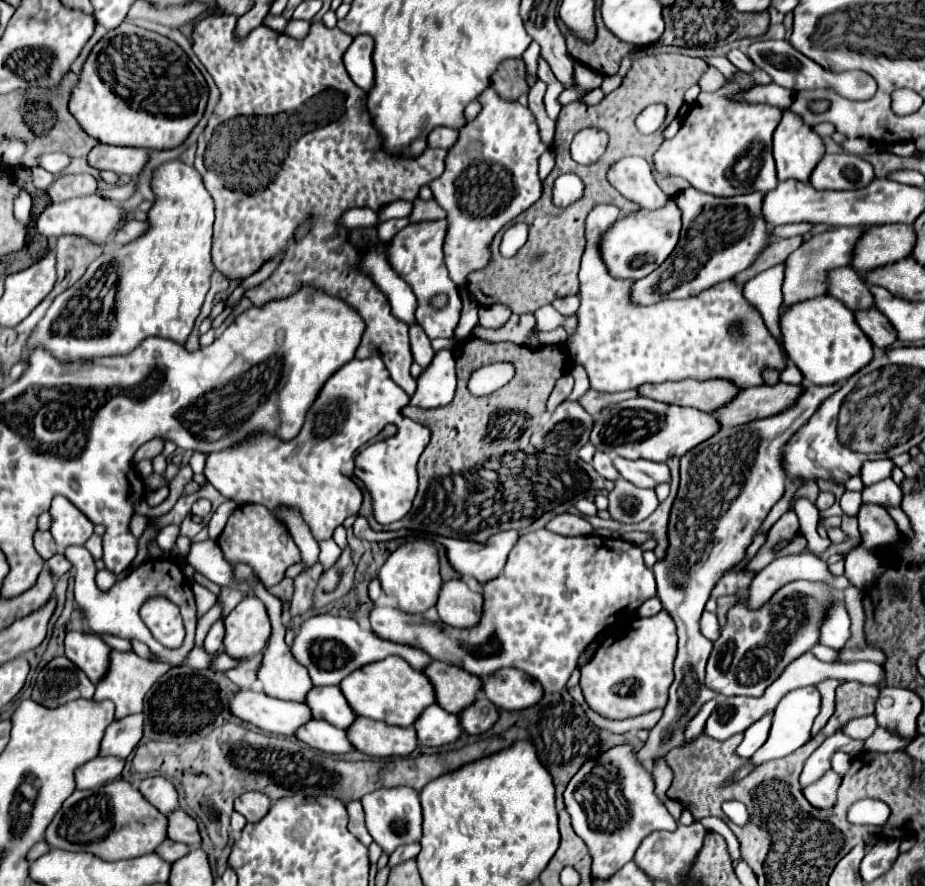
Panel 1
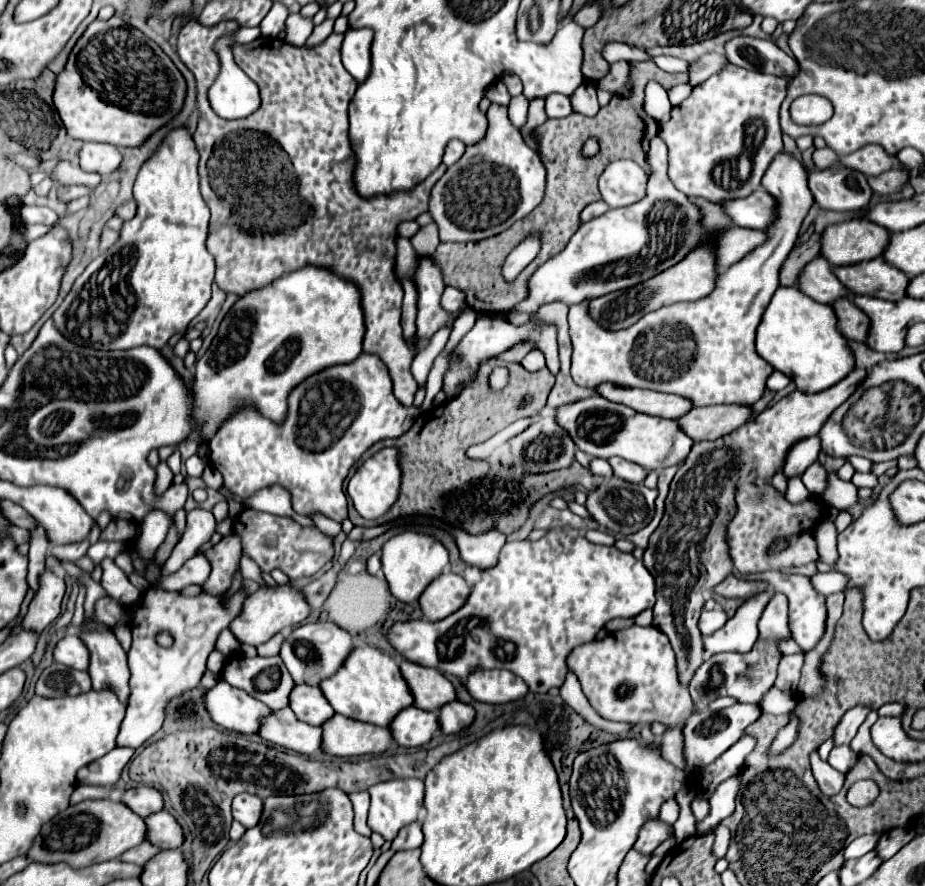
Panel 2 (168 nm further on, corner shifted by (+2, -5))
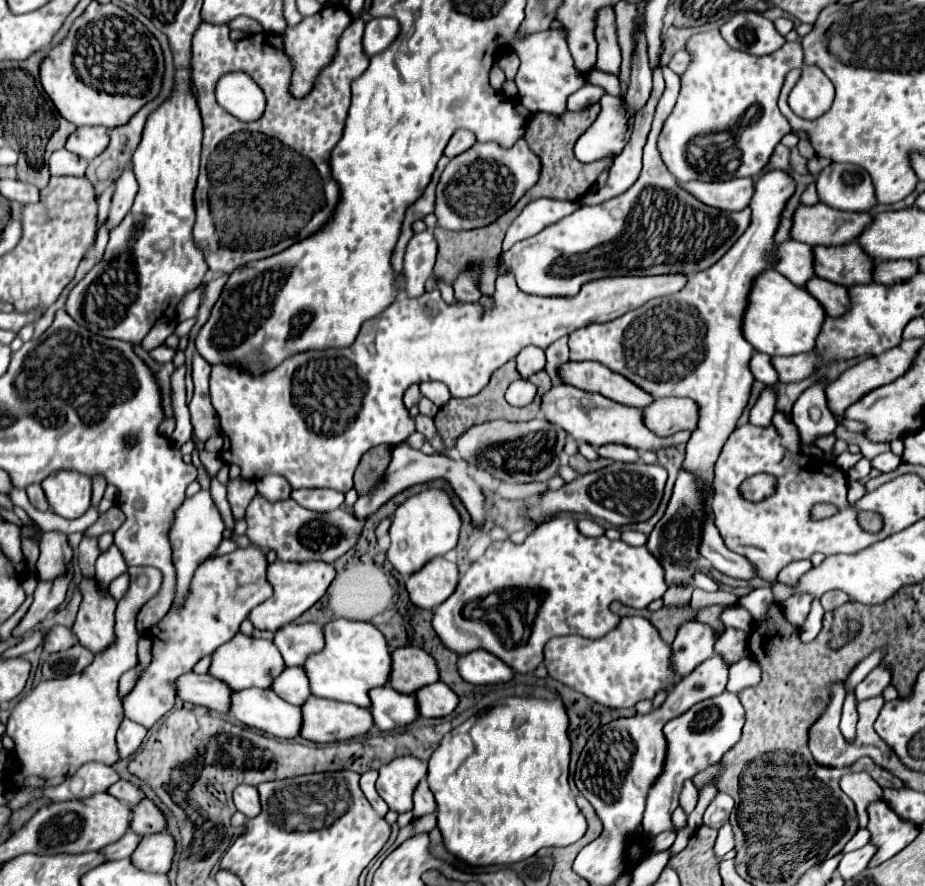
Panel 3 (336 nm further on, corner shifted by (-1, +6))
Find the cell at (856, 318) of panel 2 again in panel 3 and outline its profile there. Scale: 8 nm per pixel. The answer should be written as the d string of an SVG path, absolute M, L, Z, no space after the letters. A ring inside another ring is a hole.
M815 277L813 281L809 281L809 285L805 285L805 289L823 305L829 317L843 317L851 309L849 289L843 285Z

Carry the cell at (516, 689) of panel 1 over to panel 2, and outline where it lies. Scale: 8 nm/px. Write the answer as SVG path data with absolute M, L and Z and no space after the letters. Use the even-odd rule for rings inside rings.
M474 670L466 680L468 692L488 704L504 704L522 698L528 688L518 676L506 670Z

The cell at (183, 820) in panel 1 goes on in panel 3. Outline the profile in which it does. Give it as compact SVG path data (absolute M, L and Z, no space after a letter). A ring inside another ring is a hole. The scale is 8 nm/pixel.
M145 799L145 801L141 801L141 805L133 807L131 829L141 835L161 833L167 829L167 819L165 819L163 811L151 799Z

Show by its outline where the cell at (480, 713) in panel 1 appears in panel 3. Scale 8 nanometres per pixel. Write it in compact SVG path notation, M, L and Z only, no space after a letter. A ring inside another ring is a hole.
M441 681L427 685L425 689L419 689L415 697L419 699L419 713L423 717L433 717L433 719L451 715L459 705L457 693L453 693L453 689L449 689L449 685Z

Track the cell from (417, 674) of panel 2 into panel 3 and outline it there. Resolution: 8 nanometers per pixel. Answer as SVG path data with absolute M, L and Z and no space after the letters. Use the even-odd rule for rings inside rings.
M399 647L393 651L393 689L415 695L421 687L439 681L435 659L417 647Z

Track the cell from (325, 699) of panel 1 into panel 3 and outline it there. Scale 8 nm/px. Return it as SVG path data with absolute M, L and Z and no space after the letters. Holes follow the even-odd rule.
M287 667L285 673L281 673L281 677L277 677L277 683L273 683L273 691L289 701L291 705L301 707L309 697L311 697L311 689L309 689L309 677L305 673L303 667Z

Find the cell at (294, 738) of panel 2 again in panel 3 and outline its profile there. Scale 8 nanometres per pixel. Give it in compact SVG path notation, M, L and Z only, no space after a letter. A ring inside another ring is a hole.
M243 689L233 693L231 715L241 723L279 739L295 739L301 733L301 707L281 701L271 689Z

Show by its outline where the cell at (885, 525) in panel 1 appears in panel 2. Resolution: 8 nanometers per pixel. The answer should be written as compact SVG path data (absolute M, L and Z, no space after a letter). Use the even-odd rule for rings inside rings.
M828 472L828 486L826 486L826 492L822 492L822 498L832 508L846 510L852 504L856 504L856 500L858 500L856 492L858 490L856 490L856 486L852 482L846 482L846 480L838 478L836 472Z

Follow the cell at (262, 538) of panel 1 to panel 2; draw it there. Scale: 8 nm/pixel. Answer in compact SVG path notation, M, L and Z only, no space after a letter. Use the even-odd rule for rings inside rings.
M244 508L234 520L234 534L242 538L244 552L260 566L262 572L272 572L280 568L290 580L316 574L334 556L332 538L320 532L316 526L300 526L298 522L258 510Z

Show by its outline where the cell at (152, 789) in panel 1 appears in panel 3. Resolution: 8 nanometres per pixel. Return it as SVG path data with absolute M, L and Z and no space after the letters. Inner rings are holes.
M117 781L115 785L111 785L111 787L107 789L107 793L111 793L113 797L125 801L125 803L131 805L131 807L139 805L139 803L145 799L143 789L137 787L137 785L133 785L133 783L129 783L129 781Z

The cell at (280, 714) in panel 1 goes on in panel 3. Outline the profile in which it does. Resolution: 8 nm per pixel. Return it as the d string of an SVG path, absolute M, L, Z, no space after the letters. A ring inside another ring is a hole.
M187 673L185 677L181 677L181 681L177 681L177 691L179 699L183 701L189 701L193 705L203 705L223 715L229 713L233 689L225 681L215 679L209 673L205 675Z

